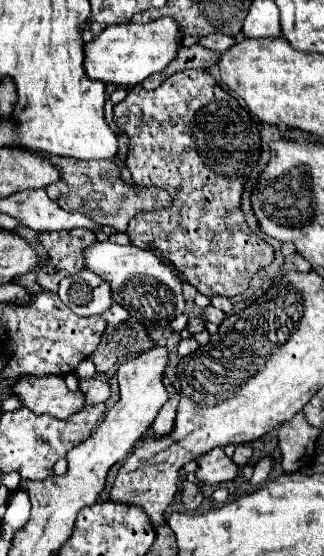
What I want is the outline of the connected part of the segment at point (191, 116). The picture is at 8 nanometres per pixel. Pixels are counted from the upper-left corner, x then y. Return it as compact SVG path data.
M184 70L184 72L176 72L172 76L168 76L156 90L146 90L142 84L140 86L132 86L128 88L128 96L114 106L114 122L118 128L122 128L128 138L130 138L130 150L128 150L128 158L126 158L126 166L130 168L132 172L132 178L138 186L160 186L164 190L170 192L170 196L174 198L172 202L172 208L168 210L156 210L156 212L138 212L132 220L132 236L136 236L136 246L144 246L146 242L156 242L156 248L162 250L162 256L172 262L176 266L176 270L180 270L180 274L184 276L186 282L190 282L194 288L198 288L200 294L208 296L208 298L214 298L214 296L226 296L226 298L232 298L232 296L238 296L242 292L246 292L252 276L268 266L272 260L274 260L274 248L264 242L264 240L258 240L258 236L254 232L250 232L248 228L248 222L246 222L246 216L242 212L242 192L244 192L244 184L248 180L248 174L244 172L244 168L252 170L256 164L258 164L258 154L262 150L260 146L260 124L238 104L236 98L232 98L226 90L222 90L218 86L218 82L206 72L206 70Z

